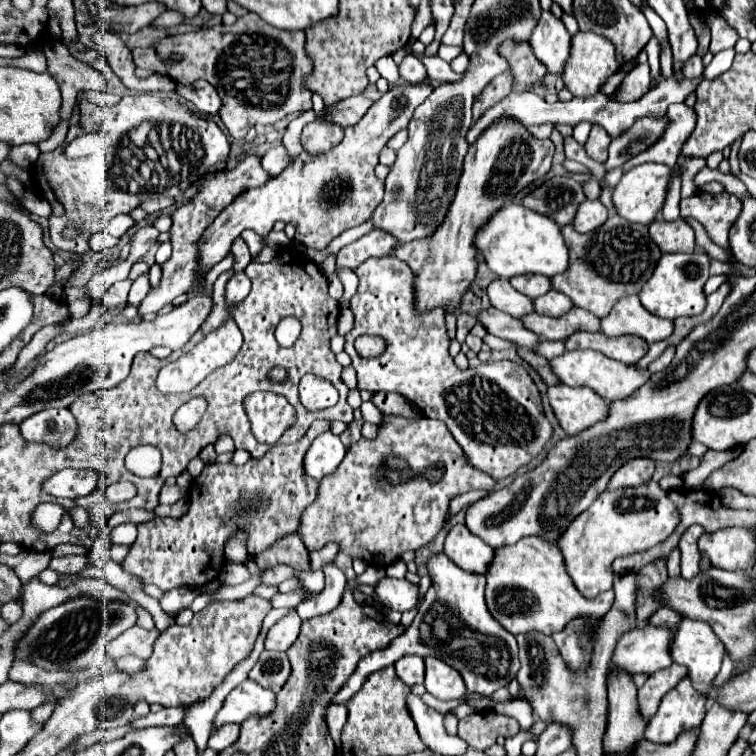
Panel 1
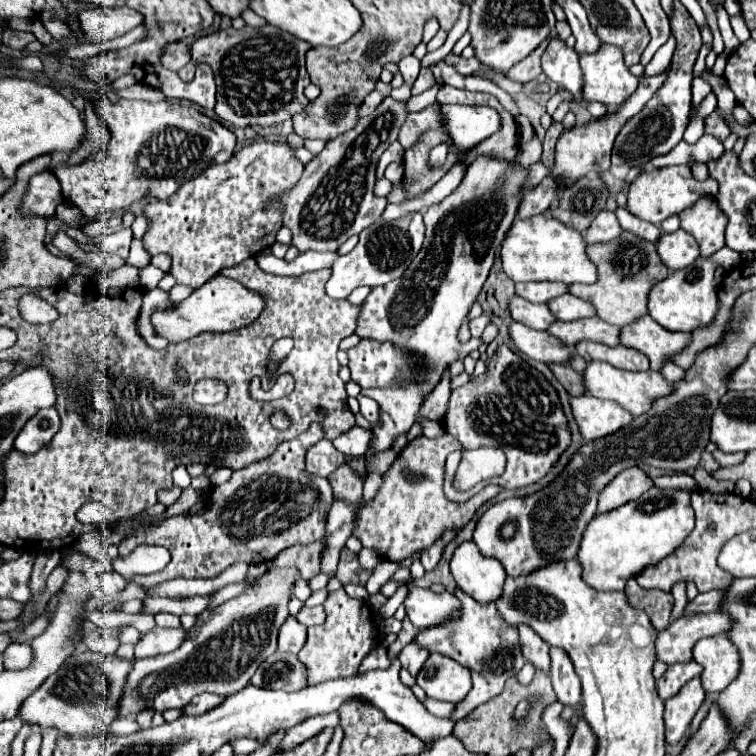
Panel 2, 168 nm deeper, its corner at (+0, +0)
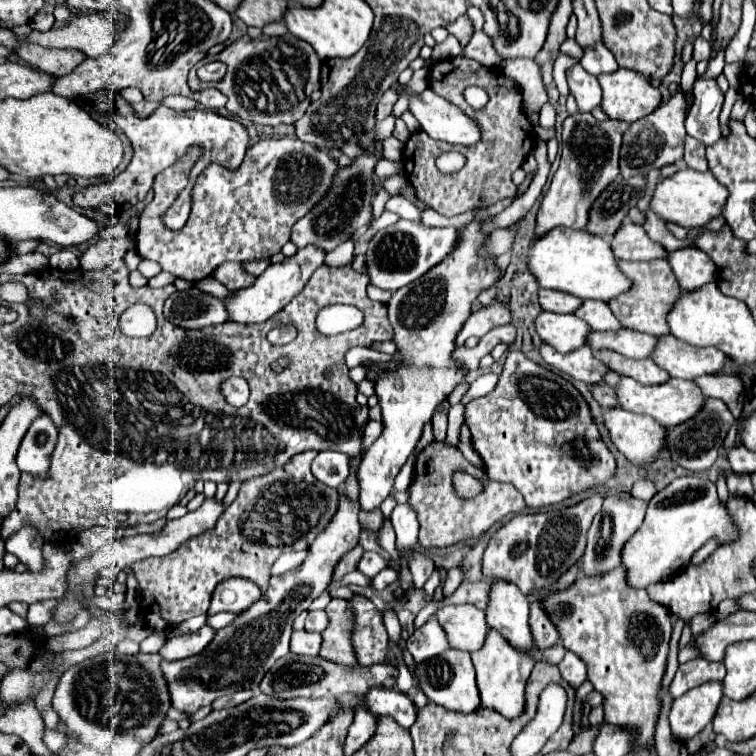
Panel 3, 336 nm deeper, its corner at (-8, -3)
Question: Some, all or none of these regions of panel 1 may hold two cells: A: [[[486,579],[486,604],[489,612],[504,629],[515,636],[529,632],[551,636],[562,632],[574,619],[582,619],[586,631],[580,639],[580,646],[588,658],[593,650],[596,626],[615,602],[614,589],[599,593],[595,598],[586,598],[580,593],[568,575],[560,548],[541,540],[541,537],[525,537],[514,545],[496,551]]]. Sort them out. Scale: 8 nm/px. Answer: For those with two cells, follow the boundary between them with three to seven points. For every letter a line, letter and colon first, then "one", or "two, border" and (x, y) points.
A: one

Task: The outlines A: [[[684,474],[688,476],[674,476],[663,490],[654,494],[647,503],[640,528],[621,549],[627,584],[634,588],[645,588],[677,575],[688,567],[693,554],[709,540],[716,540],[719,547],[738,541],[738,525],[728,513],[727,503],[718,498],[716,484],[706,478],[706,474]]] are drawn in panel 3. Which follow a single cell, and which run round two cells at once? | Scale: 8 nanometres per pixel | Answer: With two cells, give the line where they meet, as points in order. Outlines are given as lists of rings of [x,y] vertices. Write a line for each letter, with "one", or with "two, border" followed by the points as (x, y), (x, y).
A: one

